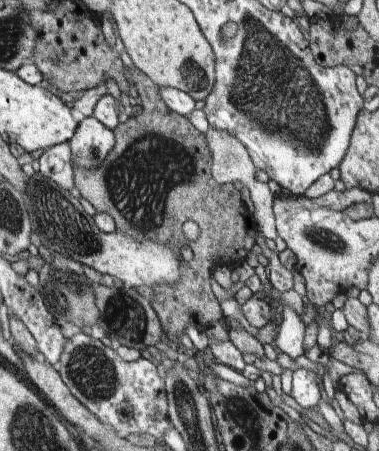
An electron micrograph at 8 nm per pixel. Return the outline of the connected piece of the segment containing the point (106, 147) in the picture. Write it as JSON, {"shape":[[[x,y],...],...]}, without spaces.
{"shape":[[[93,115],[81,119],[75,136],[69,141],[75,170],[98,167],[113,150],[117,138],[114,131],[101,124]]]}

